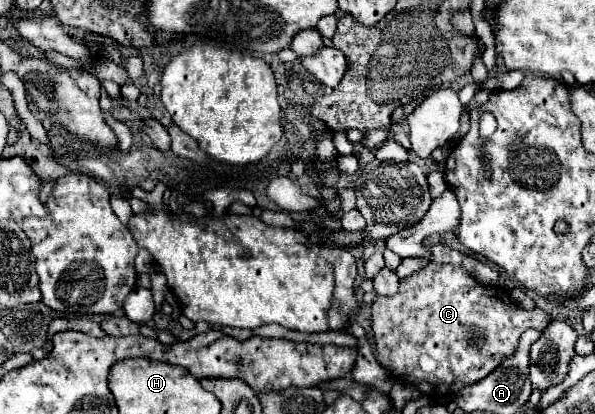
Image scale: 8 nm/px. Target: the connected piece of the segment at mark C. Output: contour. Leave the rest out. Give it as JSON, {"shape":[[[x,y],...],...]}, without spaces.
{"shape":[[[427,263],[419,273],[413,273],[413,275],[409,275],[409,277],[401,279],[401,281],[399,281],[399,291],[397,291],[393,297],[375,297],[375,301],[373,301],[373,305],[371,305],[371,327],[373,327],[373,335],[375,335],[375,345],[377,345],[377,359],[379,359],[379,363],[381,363],[393,377],[399,377],[399,379],[403,379],[403,381],[415,385],[415,387],[417,387],[421,393],[425,393],[425,395],[453,395],[453,393],[457,393],[459,389],[481,381],[483,377],[487,377],[489,373],[493,373],[493,371],[501,365],[503,359],[507,359],[507,357],[513,355],[513,351],[515,351],[517,345],[519,345],[519,337],[523,335],[525,329],[529,329],[529,327],[545,329],[549,321],[551,321],[551,319],[547,317],[547,313],[545,313],[543,309],[525,311],[525,309],[517,307],[517,305],[511,301],[507,289],[495,287],[495,285],[489,285],[489,287],[487,287],[487,285],[481,285],[481,283],[477,283],[463,267],[459,267],[459,265],[439,265],[439,263]]]}

